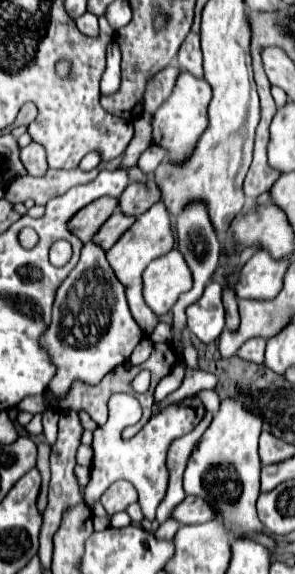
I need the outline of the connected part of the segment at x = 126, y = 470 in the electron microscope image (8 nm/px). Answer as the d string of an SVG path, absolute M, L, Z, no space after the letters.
M117 393L109 399L109 416L105 425L95 429L93 437L93 465L91 465L91 479L85 485L83 497L89 511L93 511L93 503L101 499L101 495L119 479L133 483L139 493L139 505L149 521L155 521L155 511L159 503L167 495L169 485L169 469L167 469L167 453L175 439L191 433L195 425L203 419L205 407L197 397L185 399L167 407L165 411L153 415L149 423L131 439L123 439L122 431L127 425L133 425L141 419L141 405L133 395Z

